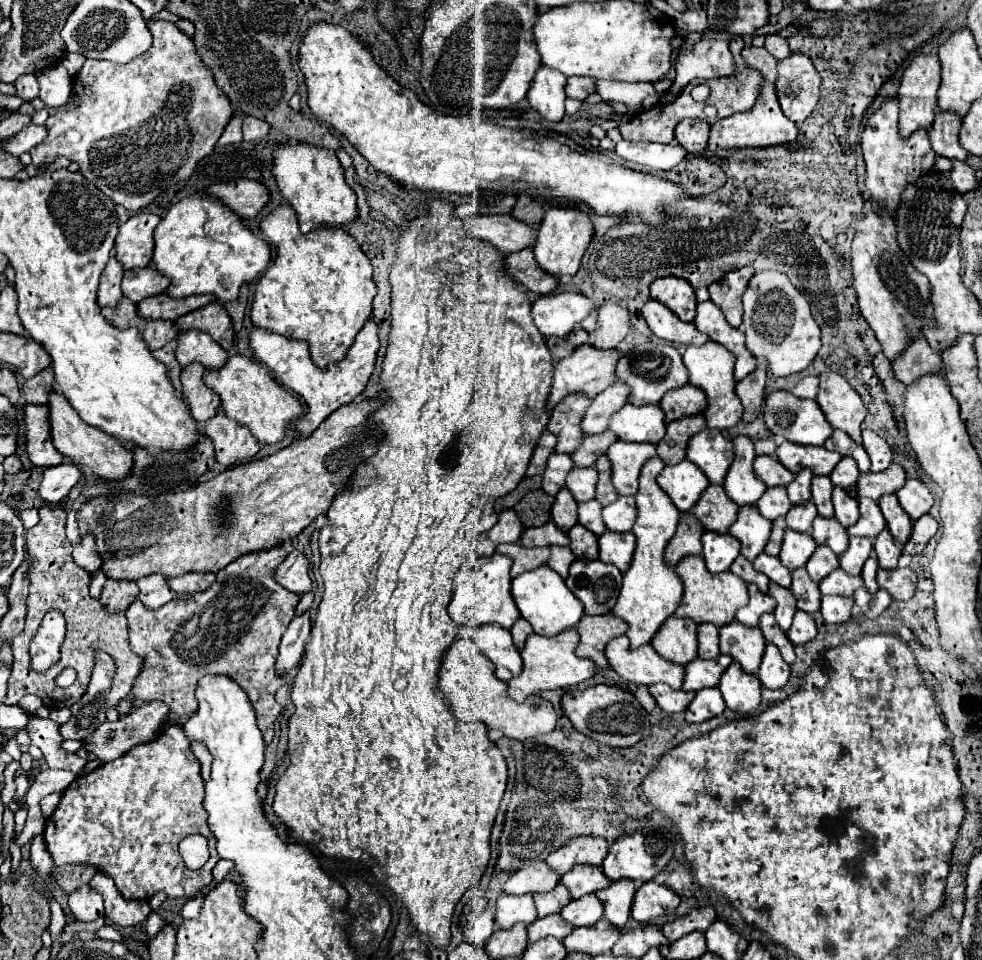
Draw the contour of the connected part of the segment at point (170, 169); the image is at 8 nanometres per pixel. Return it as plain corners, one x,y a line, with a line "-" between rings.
149,21
147,27
153,35
153,45
145,55
125,65
85,59
81,71
73,77
71,89
71,97
77,97
79,105
73,109
69,109
69,103
59,107
45,123
47,137
29,151
35,167
49,167
57,157
75,161
89,183
129,211
145,209
169,187
189,179
199,161
211,153
233,117
229,99
221,93
213,75
203,65
193,39
169,21

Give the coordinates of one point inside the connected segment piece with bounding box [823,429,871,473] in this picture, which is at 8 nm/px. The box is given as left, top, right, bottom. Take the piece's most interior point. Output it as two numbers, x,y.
841,442

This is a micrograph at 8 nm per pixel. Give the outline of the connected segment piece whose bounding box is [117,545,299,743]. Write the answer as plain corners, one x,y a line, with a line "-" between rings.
275,545
273,549
249,553
233,563
229,563
225,569
217,573
217,581
201,593
195,593
187,599
173,599
167,605
159,609
145,609
145,605
133,601
133,605
127,609
125,617
129,621
129,645
135,655
143,659
143,667
133,681
133,689
127,699
123,699
117,707
119,713
129,713
135,707
137,701
163,701
167,703
173,713
181,717
191,717
197,713
199,703
195,699
195,689
199,685
199,679
205,675
225,675
233,679
241,689
247,693
255,715
257,715
257,727
263,733
265,743
273,739
273,725
275,719
281,713
281,705
275,701
275,693
281,685
285,685
283,677
277,677
275,673
275,661
279,657
279,643
281,637
289,625
289,621
295,615
295,605
299,603
299,597
293,597
285,587
277,585
275,581
275,569
285,561
287,551
281,545

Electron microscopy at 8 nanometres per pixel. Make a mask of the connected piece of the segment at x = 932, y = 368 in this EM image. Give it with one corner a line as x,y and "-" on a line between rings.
917,337
915,341
909,343
909,347
905,349
905,355
893,361
893,371
903,385
911,385
913,381
929,373
945,375
941,355
929,347
925,337

